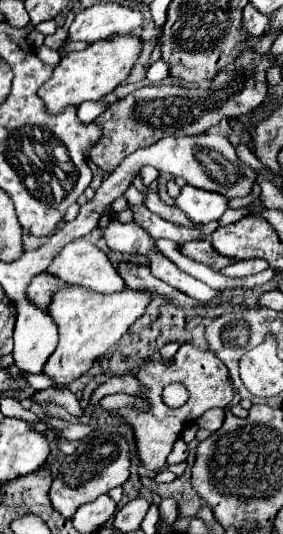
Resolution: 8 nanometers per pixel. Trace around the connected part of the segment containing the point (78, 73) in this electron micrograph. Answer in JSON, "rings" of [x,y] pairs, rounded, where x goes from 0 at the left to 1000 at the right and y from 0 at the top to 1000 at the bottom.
{"rings":[[[406,67],[399,75],[350,75],[300,90],[293,97],[244,97],[187,127],[187,142],[138,165],[138,184],[152,187],[173,213],[208,213],[237,199],[279,199],[300,187],[357,187],[399,172],[463,135],[498,97],[498,75],[477,67]]]}

